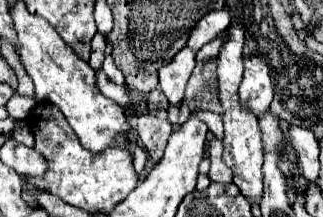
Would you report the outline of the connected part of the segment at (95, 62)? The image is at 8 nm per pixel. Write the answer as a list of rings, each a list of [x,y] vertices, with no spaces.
[[[95,33],[93,43],[91,43],[91,59],[89,59],[89,65],[95,71],[101,69],[101,65],[103,65],[103,59],[105,59],[103,49],[105,49],[105,37],[101,33]]]

